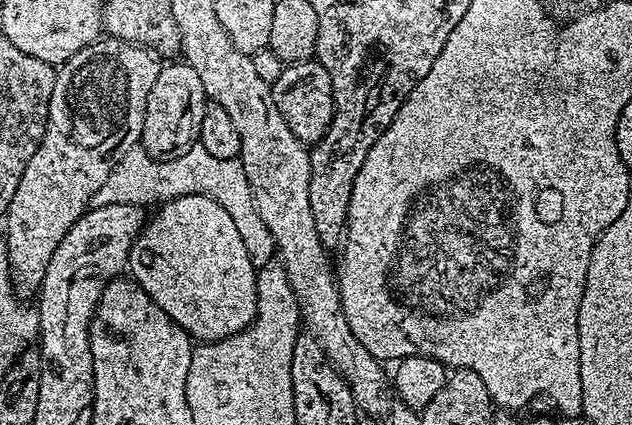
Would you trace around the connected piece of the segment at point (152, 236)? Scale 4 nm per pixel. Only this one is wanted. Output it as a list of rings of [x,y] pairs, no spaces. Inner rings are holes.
[[[207,196],[167,200],[155,212],[158,213],[149,217],[130,251],[128,272],[134,283],[195,341],[223,340],[250,327],[257,314],[257,271],[236,230],[236,222],[232,222],[232,214]]]

